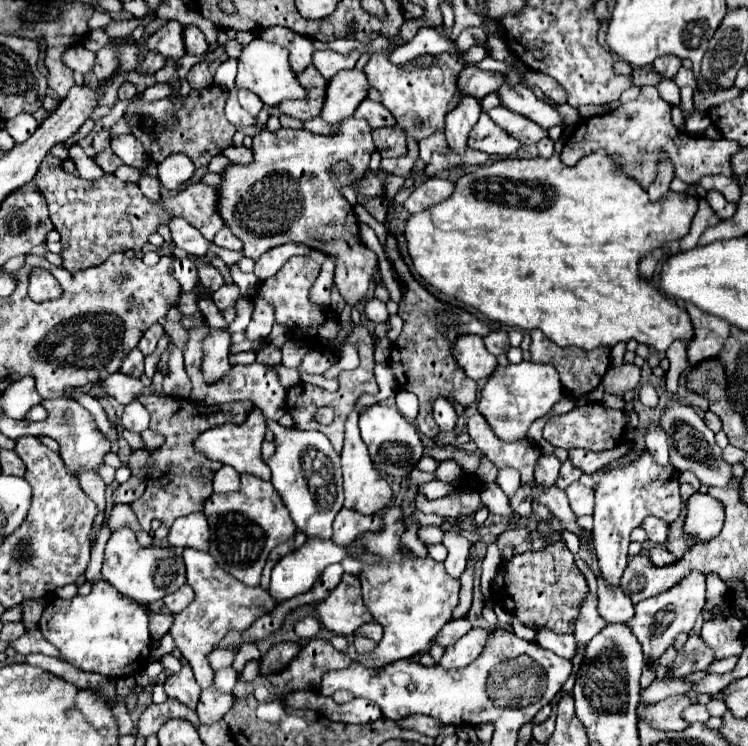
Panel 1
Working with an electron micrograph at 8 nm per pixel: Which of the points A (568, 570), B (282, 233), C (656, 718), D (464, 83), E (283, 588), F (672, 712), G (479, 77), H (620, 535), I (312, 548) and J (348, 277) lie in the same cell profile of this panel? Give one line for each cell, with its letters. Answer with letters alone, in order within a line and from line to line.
A
B J
C F
D G
E I
H

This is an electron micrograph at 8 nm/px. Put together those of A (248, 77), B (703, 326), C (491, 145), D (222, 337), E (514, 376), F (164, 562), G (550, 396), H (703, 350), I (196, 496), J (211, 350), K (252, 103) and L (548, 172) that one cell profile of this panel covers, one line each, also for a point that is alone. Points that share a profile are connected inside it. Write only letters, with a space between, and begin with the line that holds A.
A
B H
C
D J
E G
F
I
K
L

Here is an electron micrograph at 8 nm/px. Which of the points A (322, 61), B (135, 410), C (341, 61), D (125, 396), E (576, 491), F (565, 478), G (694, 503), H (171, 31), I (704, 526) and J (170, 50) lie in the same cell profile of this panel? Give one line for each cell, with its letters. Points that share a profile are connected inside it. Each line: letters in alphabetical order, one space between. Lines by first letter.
A C
B
D
E
F
G I
H J

